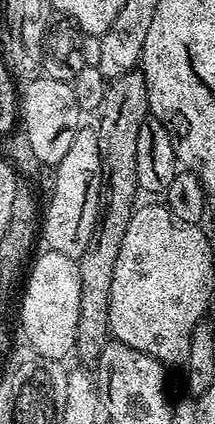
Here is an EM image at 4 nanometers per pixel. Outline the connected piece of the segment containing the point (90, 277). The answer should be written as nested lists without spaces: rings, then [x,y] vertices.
[[[135,69],[122,77],[111,80],[106,89],[106,97],[102,97],[102,105],[98,112],[100,120],[94,123],[98,133],[98,153],[102,161],[102,177],[104,186],[100,197],[100,213],[96,221],[96,228],[92,231],[90,245],[80,254],[80,292],[78,293],[78,333],[76,334],[75,358],[81,364],[95,365],[102,349],[110,341],[110,281],[114,281],[114,265],[118,261],[118,249],[122,249],[122,236],[126,234],[126,225],[130,225],[132,212],[138,206],[136,195],[140,191],[138,173],[136,172],[136,158],[138,157],[138,129],[144,119],[149,118],[148,94],[144,72]]]

